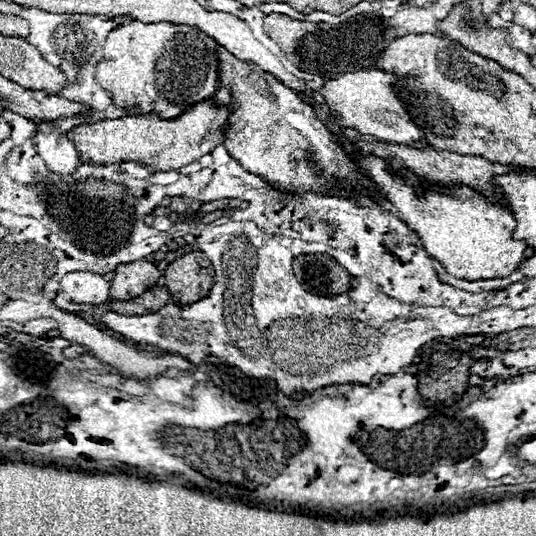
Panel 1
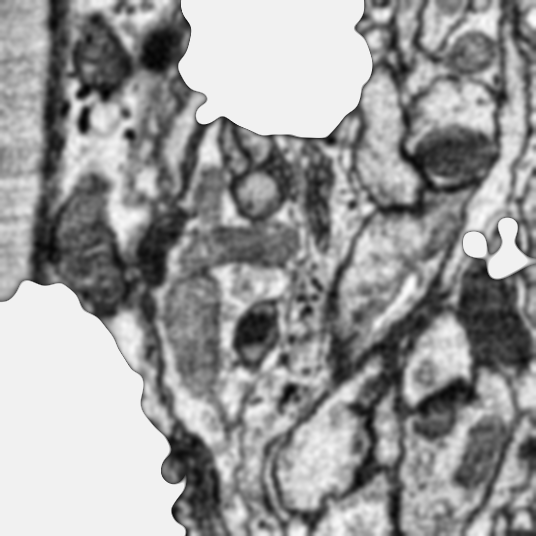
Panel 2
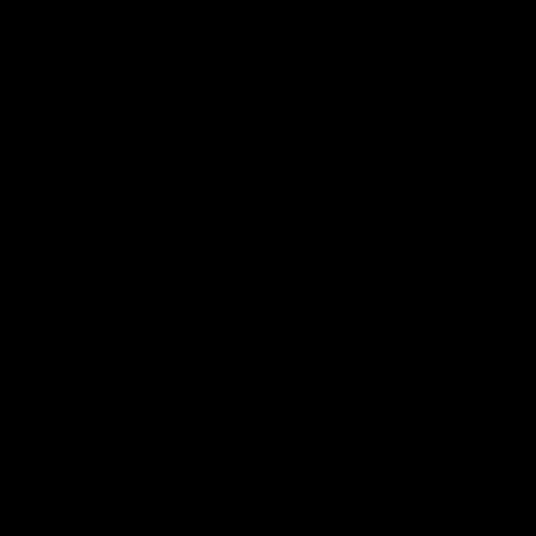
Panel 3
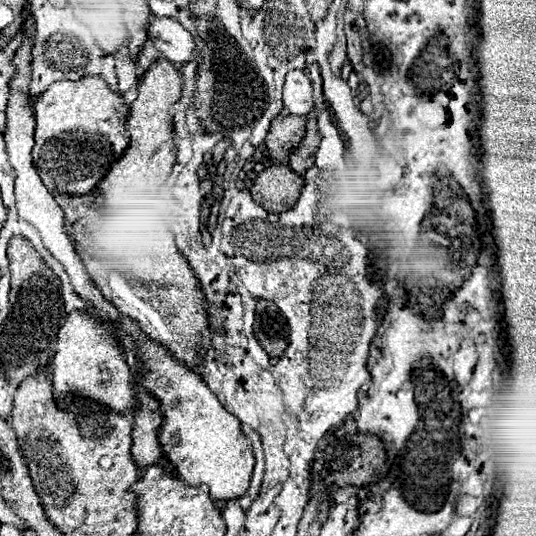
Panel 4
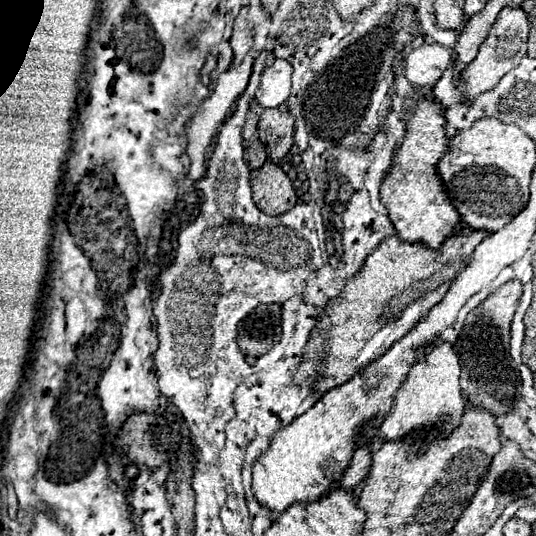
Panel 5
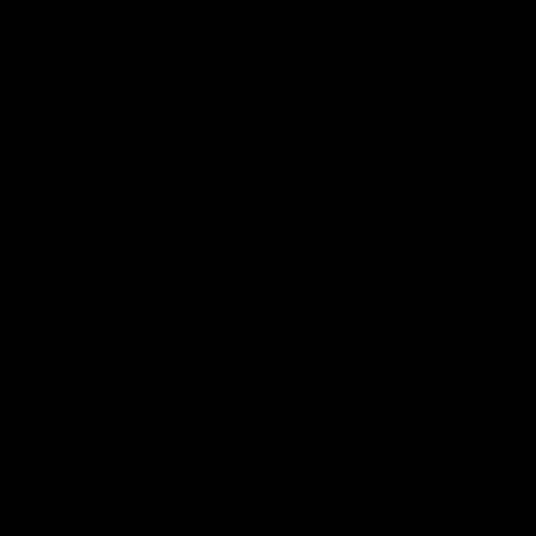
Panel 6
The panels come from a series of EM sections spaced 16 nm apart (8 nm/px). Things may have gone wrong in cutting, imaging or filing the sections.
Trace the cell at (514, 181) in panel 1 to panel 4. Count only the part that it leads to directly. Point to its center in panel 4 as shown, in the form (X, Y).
(179, 530)

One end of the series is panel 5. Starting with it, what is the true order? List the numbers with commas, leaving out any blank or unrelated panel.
5, 4, 2, 1

